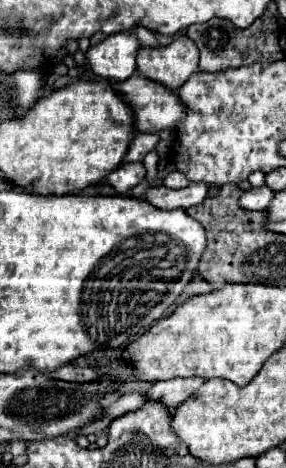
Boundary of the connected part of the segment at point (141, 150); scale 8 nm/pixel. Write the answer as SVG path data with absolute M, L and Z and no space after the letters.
M134 134L126 156L122 158L122 162L132 162L132 160L142 160L150 150L154 150L158 142L158 134Z

